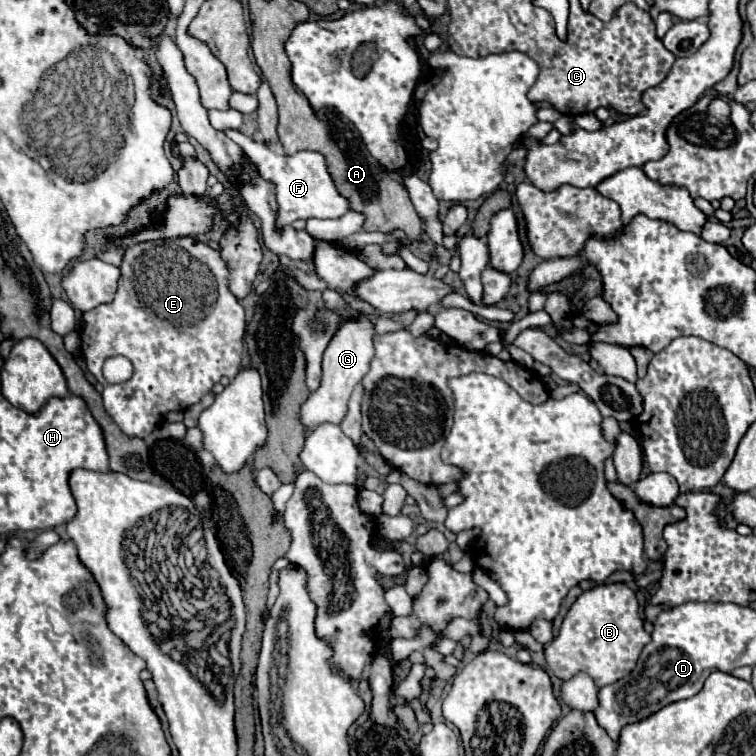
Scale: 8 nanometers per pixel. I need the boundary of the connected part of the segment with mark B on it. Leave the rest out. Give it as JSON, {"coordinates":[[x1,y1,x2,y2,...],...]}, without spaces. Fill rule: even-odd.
{"coordinates":[[621,582,601,584,585,590,569,608,559,634,545,646,545,660,559,680,585,672,601,688,627,676,635,668,641,648,647,642,651,642,651,636,643,630,635,592]]}

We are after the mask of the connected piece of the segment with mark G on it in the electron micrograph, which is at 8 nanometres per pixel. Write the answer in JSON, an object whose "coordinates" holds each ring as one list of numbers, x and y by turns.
{"coordinates":[[359,312,353,318,341,318,339,328,337,328,335,336,331,338,331,342,329,342,329,346,323,354,321,386,301,406,301,420,303,420,305,428,315,428,323,422,339,424,343,420,343,416,347,414,347,400,349,400,353,388,367,374,371,358,375,354,375,348,373,348,373,342,371,342,373,334,375,334,375,326,373,326,373,320,369,318,369,314]]}

